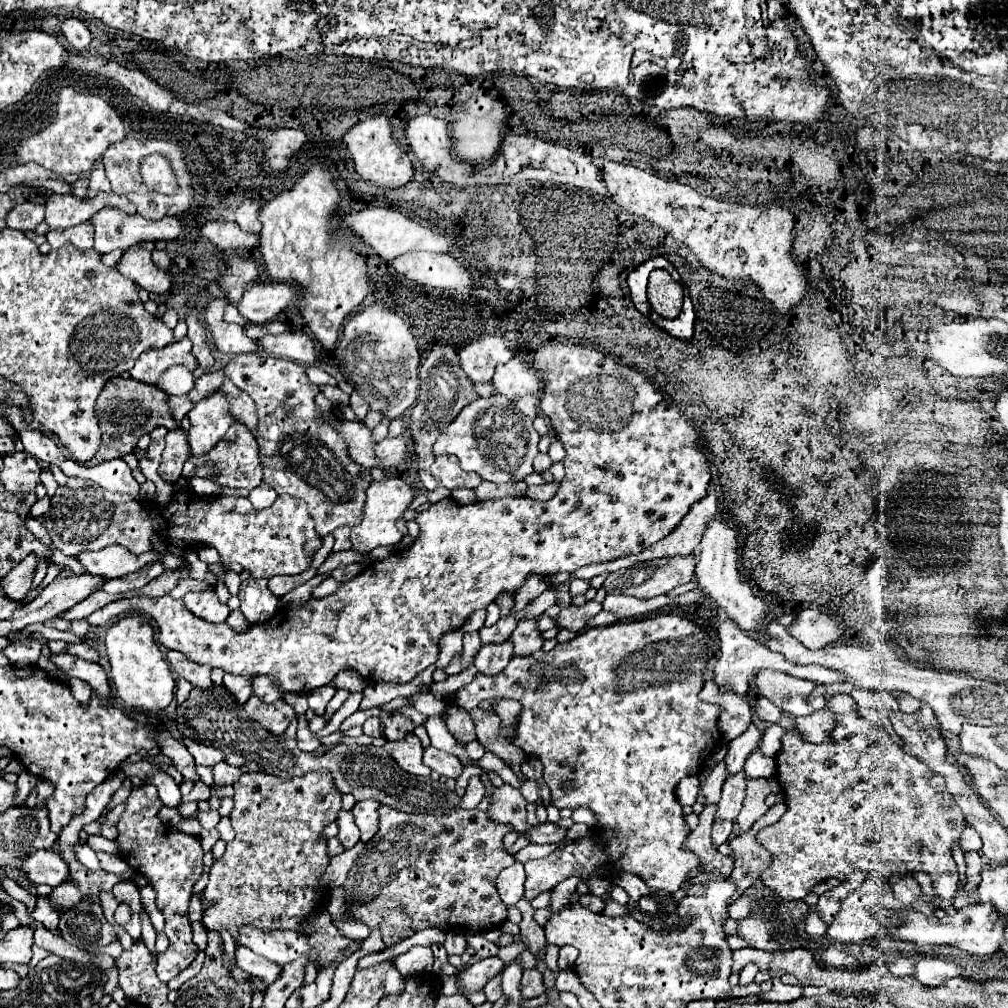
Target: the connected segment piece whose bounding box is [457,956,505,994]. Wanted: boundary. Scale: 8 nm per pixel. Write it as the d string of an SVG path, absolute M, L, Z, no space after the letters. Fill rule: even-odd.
M491 956L491 958L485 958L485 960L469 966L467 970L459 972L457 978L459 978L461 992L467 994L471 990L483 990L483 986L503 970L503 966L505 966L505 962L499 956Z

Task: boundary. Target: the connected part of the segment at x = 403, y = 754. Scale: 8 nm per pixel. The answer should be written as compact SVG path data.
M407 734L403 740L397 740L397 742L385 742L383 748L399 764L401 770L405 770L409 774L419 774L419 776L431 774L431 770L421 760L423 748L415 734Z

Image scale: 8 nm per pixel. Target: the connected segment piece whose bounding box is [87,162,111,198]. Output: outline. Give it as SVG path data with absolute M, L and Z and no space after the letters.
M103 162L95 164L93 170L91 170L91 182L89 182L89 194L87 194L87 198L93 198L99 190L103 190L103 192L109 192L109 190L111 190L109 180L107 180L107 176L105 176Z

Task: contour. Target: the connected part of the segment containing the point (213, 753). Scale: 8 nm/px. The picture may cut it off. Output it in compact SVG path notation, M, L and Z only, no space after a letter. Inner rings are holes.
M183 738L183 742L185 742L187 750L191 752L191 756L195 758L195 764L203 764L203 766L209 766L211 768L217 762L223 762L225 760L225 756L219 750L211 748L211 746L203 746L203 744L197 744L197 742L187 740L187 738Z

